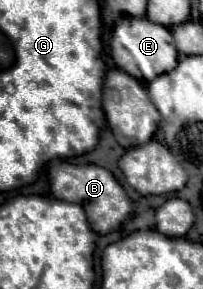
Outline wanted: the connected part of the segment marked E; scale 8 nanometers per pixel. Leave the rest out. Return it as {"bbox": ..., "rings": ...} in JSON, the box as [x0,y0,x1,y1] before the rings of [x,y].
{"bbox":[110,16,178,78],"rings":[[[124,16],[120,24],[114,28],[110,48],[112,48],[112,58],[118,64],[118,68],[128,72],[134,78],[142,76],[140,72],[162,72],[164,74],[164,72],[174,70],[178,64],[178,50],[174,46],[172,32],[168,28],[162,28],[160,24],[150,24],[150,20],[146,18]]]}

